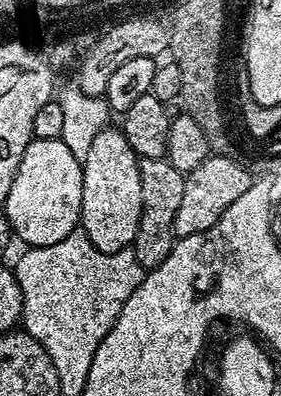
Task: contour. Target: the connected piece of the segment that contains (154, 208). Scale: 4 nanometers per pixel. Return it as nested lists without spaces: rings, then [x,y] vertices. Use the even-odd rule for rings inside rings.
[[[142,158],[139,162],[141,174],[142,214],[138,221],[137,234],[131,247],[144,270],[156,267],[172,250],[175,237],[173,220],[176,219],[178,205],[181,204],[186,175],[173,168],[165,158]]]

